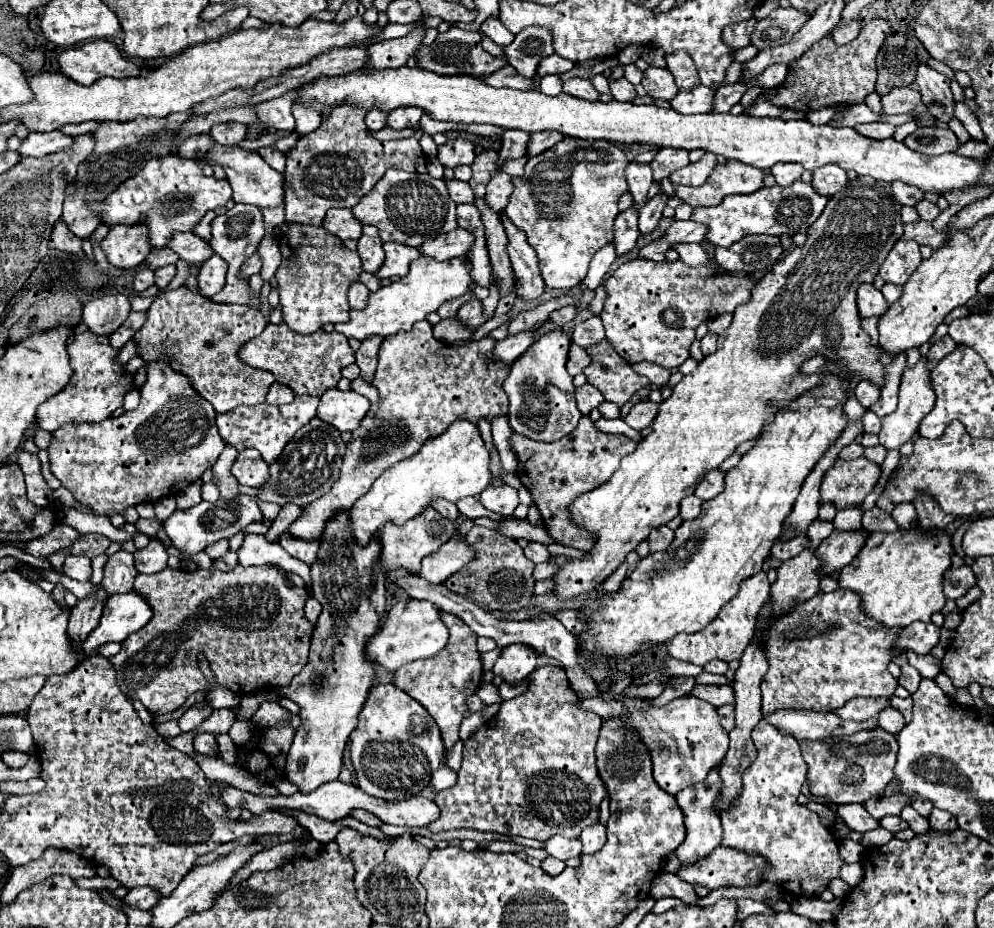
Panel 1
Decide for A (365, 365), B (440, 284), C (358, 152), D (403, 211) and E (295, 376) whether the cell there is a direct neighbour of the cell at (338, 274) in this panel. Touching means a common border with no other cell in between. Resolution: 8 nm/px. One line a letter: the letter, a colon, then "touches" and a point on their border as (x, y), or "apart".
A: apart
B: touches (344, 322)
C: touches (305, 223)
D: apart
E: touches (299, 332)

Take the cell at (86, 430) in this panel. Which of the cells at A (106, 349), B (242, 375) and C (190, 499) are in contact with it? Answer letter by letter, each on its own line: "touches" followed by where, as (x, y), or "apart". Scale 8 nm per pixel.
A: touches (80, 423)
B: touches (189, 378)
C: touches (187, 484)

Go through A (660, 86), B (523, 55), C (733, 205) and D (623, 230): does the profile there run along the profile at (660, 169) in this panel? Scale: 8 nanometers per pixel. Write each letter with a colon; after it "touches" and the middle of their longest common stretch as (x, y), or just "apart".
A: apart
B: apart
C: apart
D: apart

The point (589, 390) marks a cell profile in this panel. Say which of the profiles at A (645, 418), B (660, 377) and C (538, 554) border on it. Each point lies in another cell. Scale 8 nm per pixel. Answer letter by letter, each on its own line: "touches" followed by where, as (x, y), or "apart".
A: apart
B: apart
C: apart

